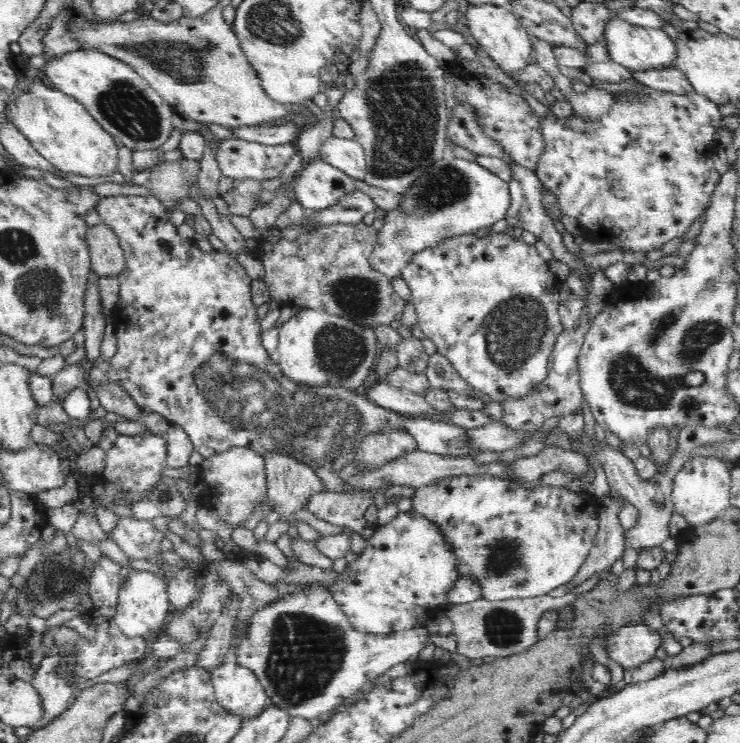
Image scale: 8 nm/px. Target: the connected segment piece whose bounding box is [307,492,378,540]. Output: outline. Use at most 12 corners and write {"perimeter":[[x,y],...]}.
{"perimeter":[[324,492],[307,510],[369,540],[377,532],[364,514],[371,496]]}

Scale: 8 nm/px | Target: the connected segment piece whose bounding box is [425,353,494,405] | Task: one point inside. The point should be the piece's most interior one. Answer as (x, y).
(442, 375)

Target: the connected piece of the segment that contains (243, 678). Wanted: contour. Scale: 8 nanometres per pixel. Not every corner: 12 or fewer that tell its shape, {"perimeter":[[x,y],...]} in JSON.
{"perimeter":[[228,660],[210,672],[215,698],[241,723],[268,695],[252,670]]}

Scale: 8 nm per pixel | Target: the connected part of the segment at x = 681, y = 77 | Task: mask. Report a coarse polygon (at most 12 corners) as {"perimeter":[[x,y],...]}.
{"perimeter":[[676,66],[634,74],[657,91],[684,96],[696,93]]}

